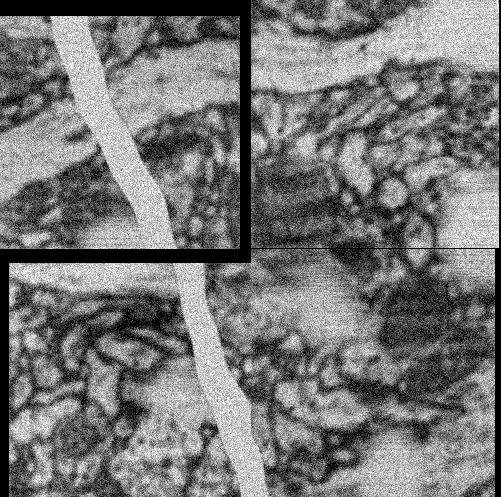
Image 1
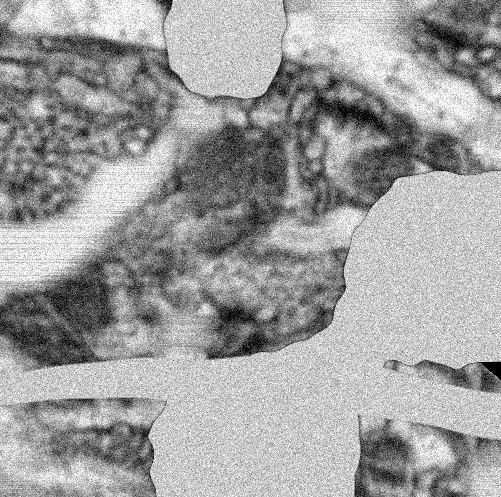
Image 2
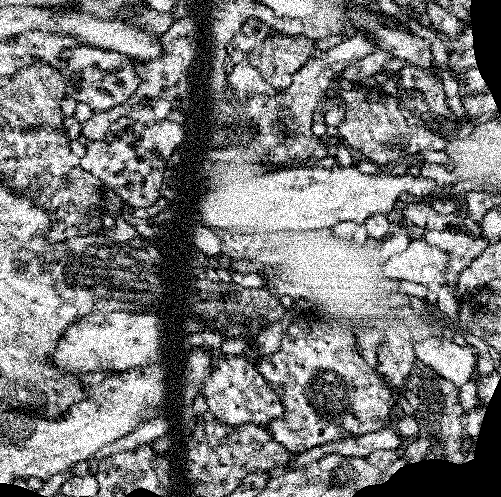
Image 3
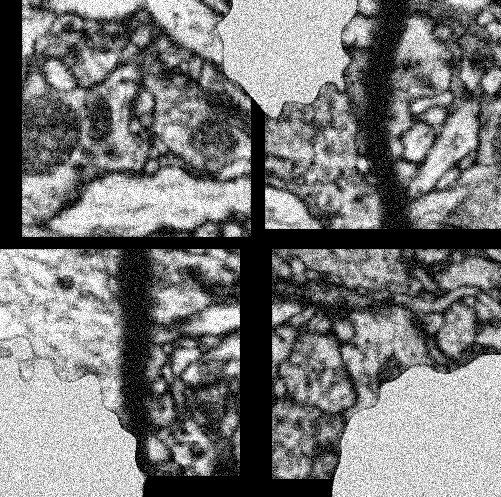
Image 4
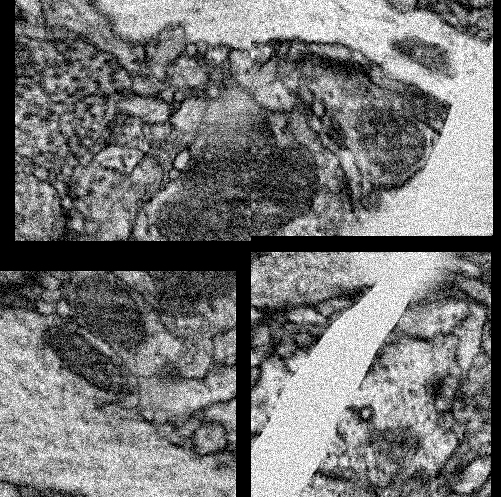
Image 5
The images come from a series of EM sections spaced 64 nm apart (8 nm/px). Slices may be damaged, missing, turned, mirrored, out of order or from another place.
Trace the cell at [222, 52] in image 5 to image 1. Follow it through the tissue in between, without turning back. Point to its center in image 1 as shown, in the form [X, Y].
[341, 96]

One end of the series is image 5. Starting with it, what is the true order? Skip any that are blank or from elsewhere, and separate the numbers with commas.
5, 1, 2, 4, 3

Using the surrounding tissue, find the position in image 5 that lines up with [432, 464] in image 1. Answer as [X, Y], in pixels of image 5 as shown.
[115, 467]

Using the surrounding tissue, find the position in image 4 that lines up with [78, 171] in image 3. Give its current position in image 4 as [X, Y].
[367, 197]

